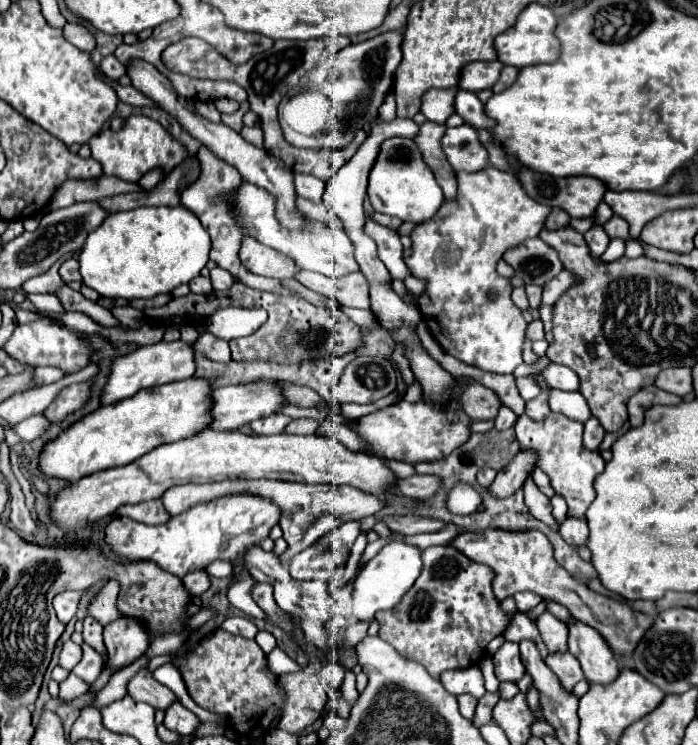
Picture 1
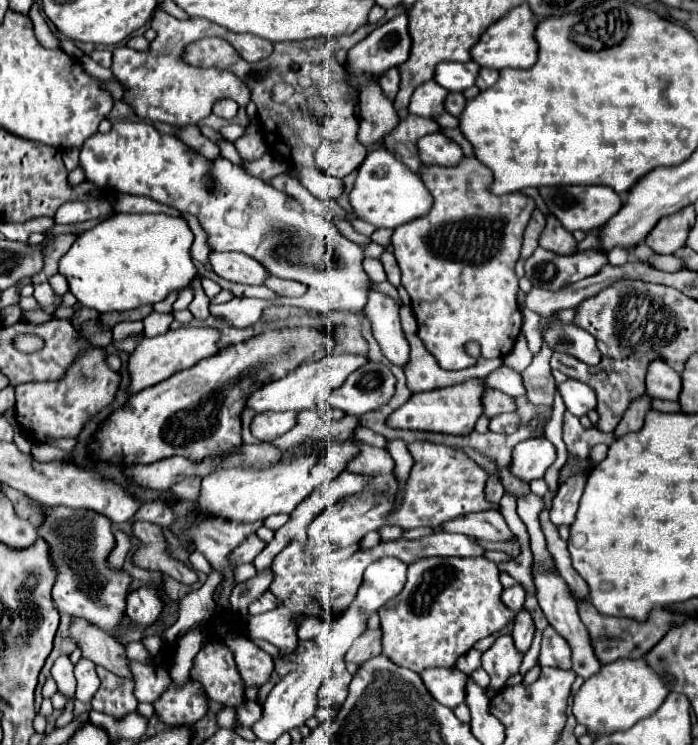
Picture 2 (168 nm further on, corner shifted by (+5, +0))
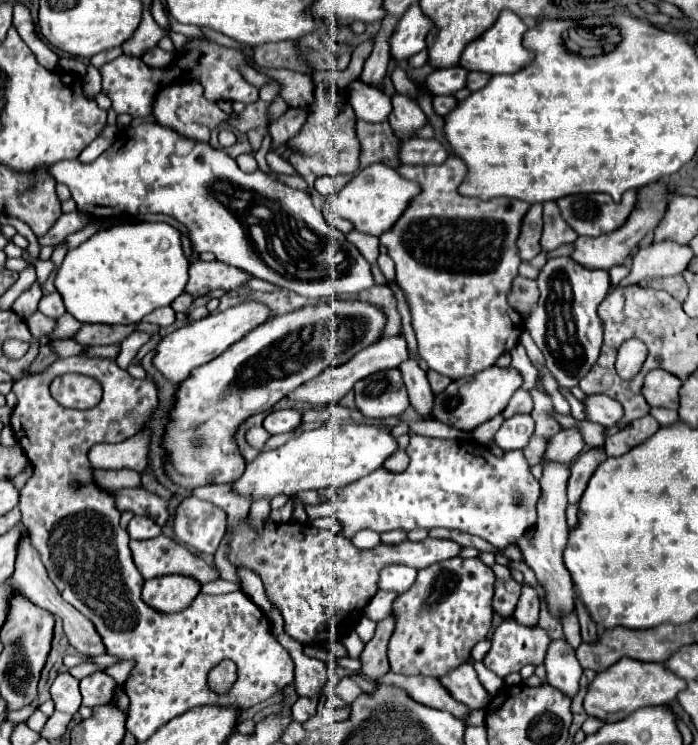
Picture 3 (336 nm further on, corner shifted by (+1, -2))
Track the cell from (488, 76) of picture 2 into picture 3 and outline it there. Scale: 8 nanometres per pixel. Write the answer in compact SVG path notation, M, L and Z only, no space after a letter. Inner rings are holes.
M469 72L467 74L467 88L471 90L471 92L475 92L475 90L481 90L487 82L489 82L489 74L485 74L485 72Z

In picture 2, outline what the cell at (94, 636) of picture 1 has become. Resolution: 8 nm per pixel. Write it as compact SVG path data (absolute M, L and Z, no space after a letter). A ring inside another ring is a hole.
M97 666L97 676L101 680L99 690L91 700L91 708L121 718L123 714L137 708L137 698L133 696L134 682L130 679L119 678L107 672L103 666Z

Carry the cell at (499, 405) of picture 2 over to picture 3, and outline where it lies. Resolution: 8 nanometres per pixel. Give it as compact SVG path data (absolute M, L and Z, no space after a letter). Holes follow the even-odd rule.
M517 390L517 394L509 400L507 408L503 410L505 418L511 418L515 414L531 414L533 410L533 398L527 390Z

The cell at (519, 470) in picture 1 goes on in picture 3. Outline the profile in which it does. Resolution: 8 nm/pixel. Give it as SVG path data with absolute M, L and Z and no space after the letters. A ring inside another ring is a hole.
M573 426L573 428L557 432L555 436L551 436L547 440L547 450L545 450L543 458L553 460L553 462L569 464L569 462L575 462L575 458L579 456L579 452L583 448L585 448L583 436L581 436L579 428Z

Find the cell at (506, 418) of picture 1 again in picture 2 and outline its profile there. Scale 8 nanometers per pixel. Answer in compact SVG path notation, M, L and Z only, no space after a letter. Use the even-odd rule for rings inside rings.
M511 412L511 414L499 414L499 416L491 418L489 430L499 432L499 434L511 434L517 430L517 426L519 426L519 416Z

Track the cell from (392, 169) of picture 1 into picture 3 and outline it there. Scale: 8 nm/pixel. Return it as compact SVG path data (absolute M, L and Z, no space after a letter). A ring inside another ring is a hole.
M371 164L357 172L335 196L335 212L349 220L355 230L371 234L371 236L381 236L387 232L395 220L403 214L403 210L409 206L411 198L419 194L419 186L411 180L401 178L393 168L385 164Z

